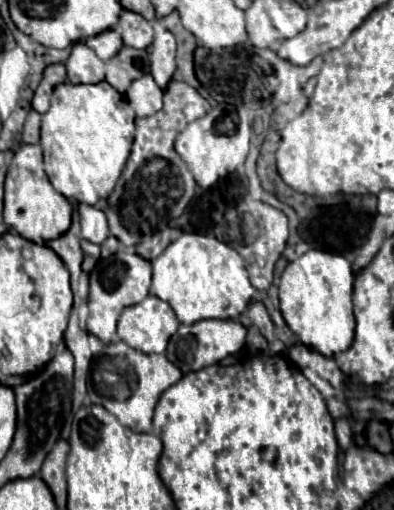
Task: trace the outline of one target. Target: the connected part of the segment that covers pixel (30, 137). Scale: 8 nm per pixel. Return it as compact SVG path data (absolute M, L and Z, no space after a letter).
M32 113L30 115L30 119L28 119L28 123L26 123L26 127L24 127L24 143L38 143L38 131L40 131L40 119L38 119L38 115L36 113Z

